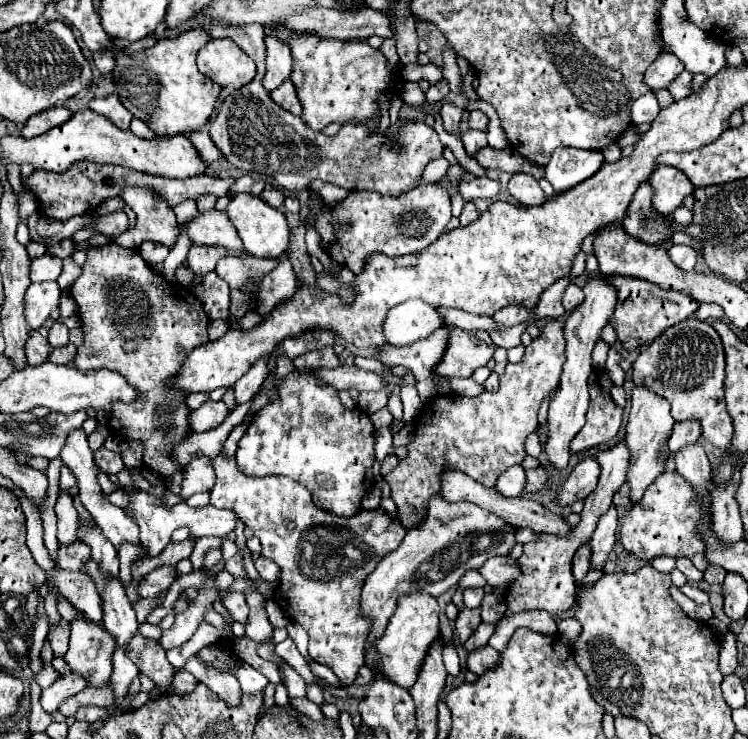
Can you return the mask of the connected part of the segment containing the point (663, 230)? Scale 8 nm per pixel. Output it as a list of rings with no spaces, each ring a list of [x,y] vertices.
[[[642,184],[636,190],[636,196],[626,212],[626,218],[622,220],[622,228],[632,234],[632,238],[642,240],[644,244],[662,246],[674,236],[674,228],[670,226],[670,218],[656,212],[652,206],[654,188],[650,184]]]

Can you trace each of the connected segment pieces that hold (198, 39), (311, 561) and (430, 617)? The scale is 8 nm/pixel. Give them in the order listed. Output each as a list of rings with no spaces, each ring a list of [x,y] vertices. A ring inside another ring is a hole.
[[[200,28],[178,34],[170,40],[158,40],[152,48],[126,54],[124,48],[116,48],[116,66],[112,70],[116,92],[120,102],[158,136],[188,134],[202,128],[214,104],[220,96],[220,86],[196,68],[196,54],[208,42],[208,36]]]
[[[216,456],[212,460],[212,466],[216,470],[216,484],[210,492],[210,504],[222,510],[234,510],[238,518],[254,532],[254,536],[260,538],[262,556],[274,560],[282,570],[280,584],[274,590],[276,604],[286,612],[292,622],[298,622],[308,632],[310,658],[328,666],[338,676],[342,686],[350,686],[356,680],[358,668],[364,666],[364,646],[372,626],[372,618],[360,612],[360,592],[364,580],[386,554],[394,552],[400,546],[406,528],[394,522],[384,512],[384,508],[376,508],[370,512],[360,510],[360,516],[352,518],[324,512],[314,506],[310,492],[292,478],[252,478],[242,474],[234,460],[224,460],[222,456]]]
[[[420,592],[398,596],[398,606],[396,606],[394,616],[390,618],[384,634],[380,638],[376,638],[376,642],[372,644],[376,648],[376,654],[380,656],[378,670],[384,676],[388,676],[390,682],[394,682],[406,690],[416,682],[428,646],[440,636],[438,612],[440,610],[438,610],[438,602],[434,596],[420,594]]]

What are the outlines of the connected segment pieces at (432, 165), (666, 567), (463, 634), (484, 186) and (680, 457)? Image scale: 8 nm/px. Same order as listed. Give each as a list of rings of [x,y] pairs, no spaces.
[[[444,157],[432,160],[425,168],[422,178],[416,183],[416,186],[433,184],[441,179],[450,166],[449,162],[445,162]]]
[[[660,556],[660,558],[654,558],[652,560],[652,566],[660,572],[672,572],[674,566],[676,566],[676,560],[674,558],[668,558],[668,556]]]
[[[464,608],[456,618],[456,632],[458,632],[460,642],[466,642],[470,638],[470,634],[478,628],[480,622],[482,622],[480,620],[480,608],[474,608],[474,610]]]
[[[476,178],[470,184],[460,184],[460,194],[464,196],[464,200],[492,198],[498,192],[500,192],[500,184],[496,180],[490,180],[490,178]]]
[[[698,442],[686,444],[680,452],[674,454],[676,458],[676,472],[692,482],[698,492],[706,492],[710,480],[710,462],[704,448]]]

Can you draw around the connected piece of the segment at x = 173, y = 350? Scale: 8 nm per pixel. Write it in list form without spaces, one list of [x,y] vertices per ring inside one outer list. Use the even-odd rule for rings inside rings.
[[[108,242],[104,246],[90,246],[86,250],[86,262],[82,266],[82,274],[74,280],[70,288],[70,296],[78,306],[78,318],[82,322],[84,342],[78,346],[74,364],[78,370],[100,370],[108,368],[112,372],[120,372],[128,384],[132,384],[138,392],[144,394],[144,400],[136,400],[136,404],[116,404],[116,412],[112,412],[112,420],[108,422],[110,430],[116,430],[124,440],[138,440],[144,444],[144,464],[162,474],[170,476],[174,470],[182,470],[168,458],[172,446],[180,444],[188,434],[188,406],[182,392],[172,392],[164,388],[164,382],[176,374],[192,348],[208,342],[208,316],[202,308],[202,302],[184,286],[176,282],[168,282],[164,276],[154,272],[138,250],[122,248],[116,242]]]

